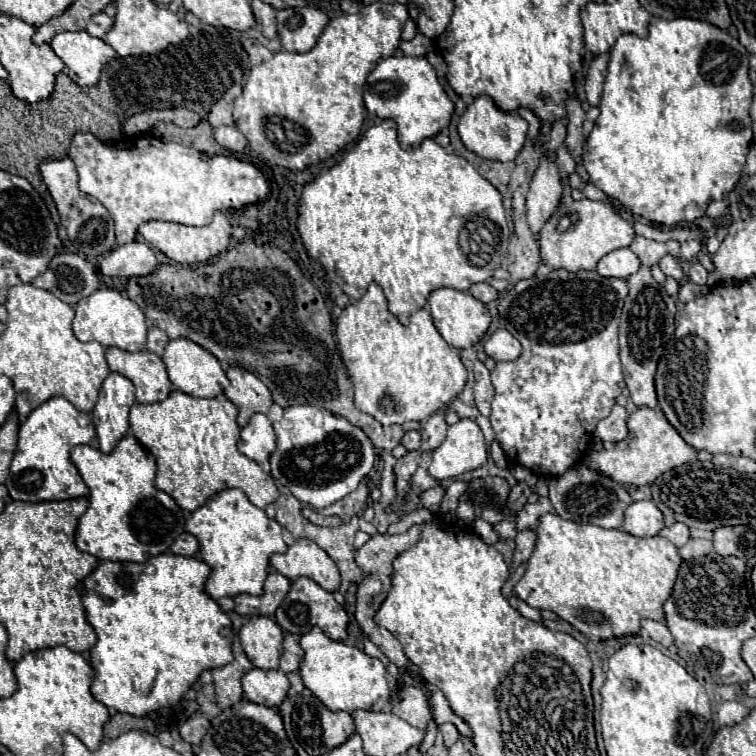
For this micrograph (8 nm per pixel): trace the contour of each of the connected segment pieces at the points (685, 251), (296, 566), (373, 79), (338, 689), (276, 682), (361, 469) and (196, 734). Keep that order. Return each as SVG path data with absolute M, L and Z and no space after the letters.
M694 239L684 241L684 243L682 243L682 251L680 251L680 259L682 259L682 261L690 261L692 257L696 257L696 255L700 253L700 249L702 249L700 241L694 241Z
M298 539L286 553L272 555L270 565L288 579L310 577L326 591L336 591L340 585L336 563L312 539Z
M392 55L376 65L364 85L364 105L370 115L396 121L398 143L406 151L416 149L424 139L434 137L448 127L454 113L454 103L440 85L434 67L424 57L406 55Z
M312 627L300 637L300 647L304 649L304 659L300 661L300 677L304 687L308 687L314 697L318 697L330 711L384 711L392 699L384 665L368 657L364 651L346 645L342 641L332 641L322 633L320 627Z
M254 667L242 677L242 689L252 703L278 707L290 689L290 681L282 671L264 671Z
M286 407L284 417L274 423L274 431L276 451L270 455L270 475L288 487L298 501L314 509L324 509L352 493L374 465L374 445L366 433L326 409Z
M194 715L192 719L188 719L182 727L180 727L180 735L186 743L198 745L202 741L202 737L206 735L206 729L210 727L210 721L204 715Z

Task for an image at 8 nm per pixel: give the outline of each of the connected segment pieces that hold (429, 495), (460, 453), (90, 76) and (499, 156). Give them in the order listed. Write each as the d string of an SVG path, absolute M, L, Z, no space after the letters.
M440 487L426 491L426 493L422 495L422 503L424 503L424 507L428 507L428 509L432 509L432 511L436 513L436 511L438 511L438 505L440 505L440 499L442 499L442 495L444 495L444 489L440 489Z
M460 419L448 427L448 437L432 453L430 475L434 479L448 479L486 463L486 443L480 427L472 419Z
M62 31L54 35L50 47L66 63L68 77L80 87L96 85L102 67L116 57L116 51L110 45L86 31Z
M488 95L476 97L474 103L466 107L466 111L458 121L458 135L464 147L482 159L492 159L492 161L512 161L524 145L526 129L528 123L518 113L500 111Z

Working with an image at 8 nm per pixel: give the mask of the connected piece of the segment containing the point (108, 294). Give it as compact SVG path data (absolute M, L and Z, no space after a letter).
M98 289L94 295L80 299L74 317L74 335L78 341L98 341L104 347L118 347L124 351L142 351L146 343L146 319L140 307L116 289Z

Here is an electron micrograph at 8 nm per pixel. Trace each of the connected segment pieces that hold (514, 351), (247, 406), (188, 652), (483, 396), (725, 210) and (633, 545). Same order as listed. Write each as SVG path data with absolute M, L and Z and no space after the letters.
M498 329L484 341L484 351L494 361L514 361L522 347L506 329Z
M230 367L226 375L230 379L230 387L224 393L238 407L238 423L242 427L254 413L268 413L272 397L258 377L242 367Z
M162 553L146 563L100 561L100 565L82 581L82 605L86 619L96 631L96 645L90 649L94 669L90 691L110 709L142 717L160 707L178 703L188 687L204 669L230 663L232 657L232 621L214 599L204 593L210 567L196 557Z
M478 359L474 361L474 377L476 377L476 383L474 383L474 401L476 401L476 407L478 407L478 411L484 417L488 417L490 415L490 401L494 397L494 387L490 383L488 369Z
M710 201L710 203L708 203L708 211L706 211L708 217L718 219L718 217L728 215L728 213L730 213L730 207L728 207L726 201Z
M554 513L540 515L538 525L532 531L536 533L534 553L526 563L526 573L512 591L530 607L540 611L554 611L560 619L568 621L582 635L596 639L632 635L640 629L642 617L654 621L660 621L664 617L662 603L668 599L674 587L674 579L682 561L676 547L668 539L658 535L640 539L618 529L602 529L594 525L566 521Z

